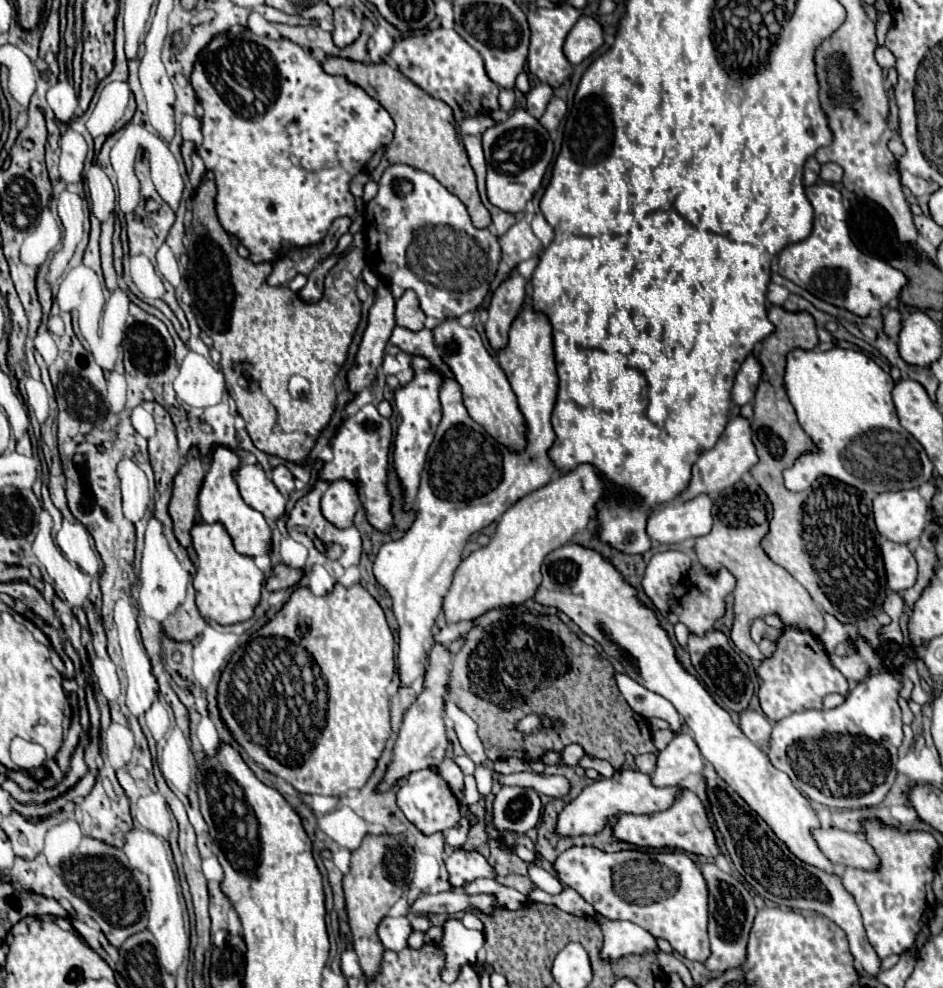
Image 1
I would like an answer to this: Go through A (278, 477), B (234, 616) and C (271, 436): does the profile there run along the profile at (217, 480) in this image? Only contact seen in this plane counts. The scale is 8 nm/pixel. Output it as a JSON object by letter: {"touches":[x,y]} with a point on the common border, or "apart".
{"A":"apart","B":{"touches":[229,537]},"C":"apart"}

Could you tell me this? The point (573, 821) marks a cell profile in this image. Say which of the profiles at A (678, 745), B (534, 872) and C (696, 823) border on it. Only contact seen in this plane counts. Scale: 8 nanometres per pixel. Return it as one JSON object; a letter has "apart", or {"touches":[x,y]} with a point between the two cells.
{"A":{"touches":[661,786]},"B":"apart","C":{"touches":[651,813]}}

